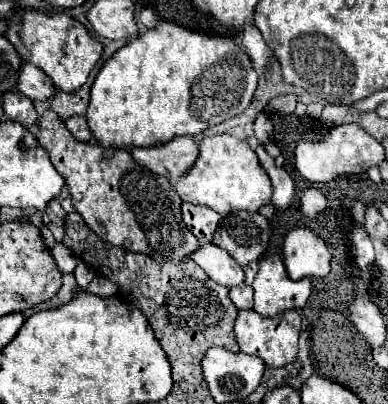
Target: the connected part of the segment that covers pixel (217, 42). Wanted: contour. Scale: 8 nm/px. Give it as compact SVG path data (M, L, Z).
M158 22L156 28L146 30L142 36L120 48L98 72L86 112L88 128L100 146L114 150L156 146L176 136L198 136L206 128L240 114L252 102L256 86L258 78L252 62L236 40L188 32L172 22Z

